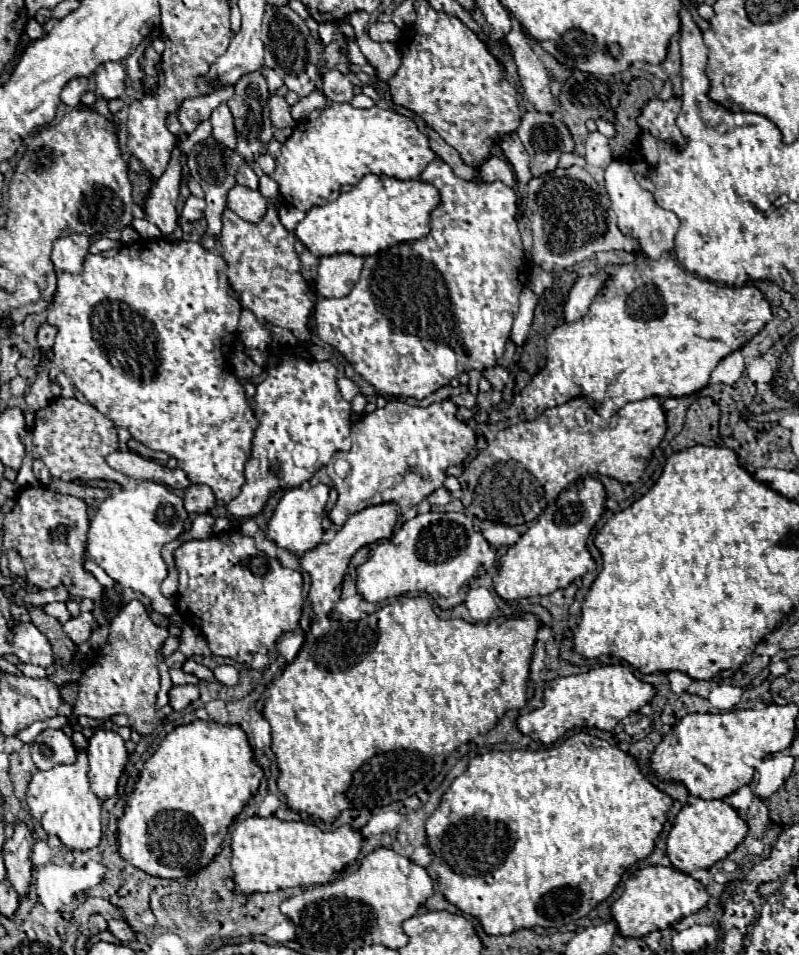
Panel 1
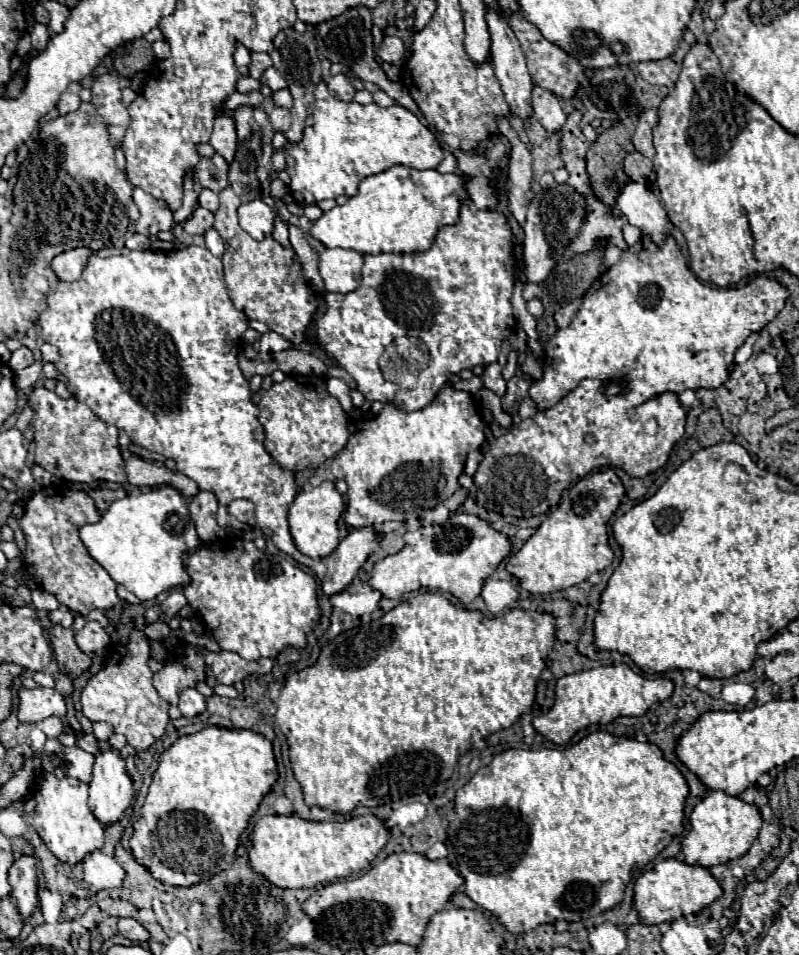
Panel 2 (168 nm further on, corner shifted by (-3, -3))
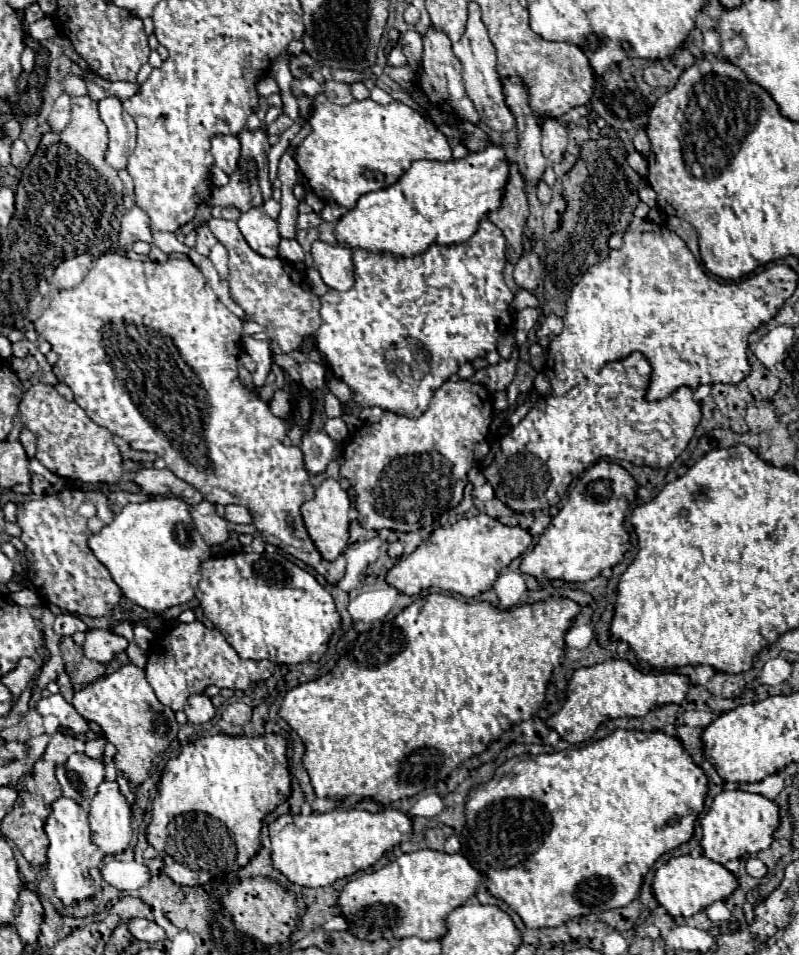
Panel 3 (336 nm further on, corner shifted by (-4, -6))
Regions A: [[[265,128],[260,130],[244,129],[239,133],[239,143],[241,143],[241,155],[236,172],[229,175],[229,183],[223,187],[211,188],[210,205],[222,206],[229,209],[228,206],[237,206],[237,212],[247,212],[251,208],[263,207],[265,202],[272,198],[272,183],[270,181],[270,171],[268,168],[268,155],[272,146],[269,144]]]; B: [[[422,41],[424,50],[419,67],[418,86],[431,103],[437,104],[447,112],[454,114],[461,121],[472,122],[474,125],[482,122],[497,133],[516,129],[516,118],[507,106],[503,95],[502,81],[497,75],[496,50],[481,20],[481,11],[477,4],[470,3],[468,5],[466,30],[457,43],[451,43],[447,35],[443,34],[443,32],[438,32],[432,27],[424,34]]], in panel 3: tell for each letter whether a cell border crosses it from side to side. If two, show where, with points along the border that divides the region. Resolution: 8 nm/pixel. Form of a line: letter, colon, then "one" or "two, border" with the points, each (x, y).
A: one
B: two, border (452, 43), (452, 52), (460, 63), (460, 74), (464, 91), (480, 121)

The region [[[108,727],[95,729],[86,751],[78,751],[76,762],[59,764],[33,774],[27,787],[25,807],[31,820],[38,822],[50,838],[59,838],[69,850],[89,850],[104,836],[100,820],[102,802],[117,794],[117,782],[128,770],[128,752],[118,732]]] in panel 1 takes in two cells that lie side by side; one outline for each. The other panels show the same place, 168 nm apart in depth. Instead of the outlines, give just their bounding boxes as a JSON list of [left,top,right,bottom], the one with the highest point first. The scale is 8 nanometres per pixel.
[[86,728,128,803],[25,751,104,850]]

